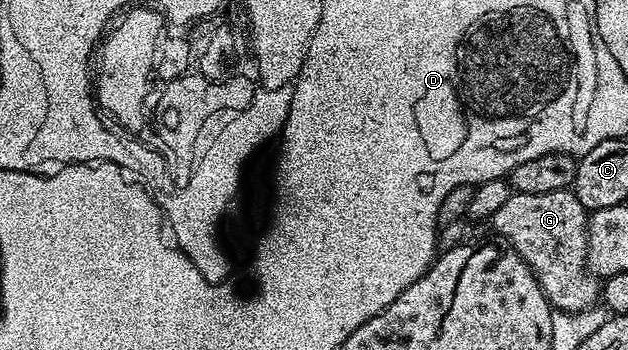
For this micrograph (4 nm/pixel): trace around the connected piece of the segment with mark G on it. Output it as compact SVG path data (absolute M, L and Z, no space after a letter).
M563 188L547 194L516 192L489 221L490 227L507 236L506 243L531 267L552 309L560 312L594 308L601 296L600 281L587 267L588 215L574 191Z

